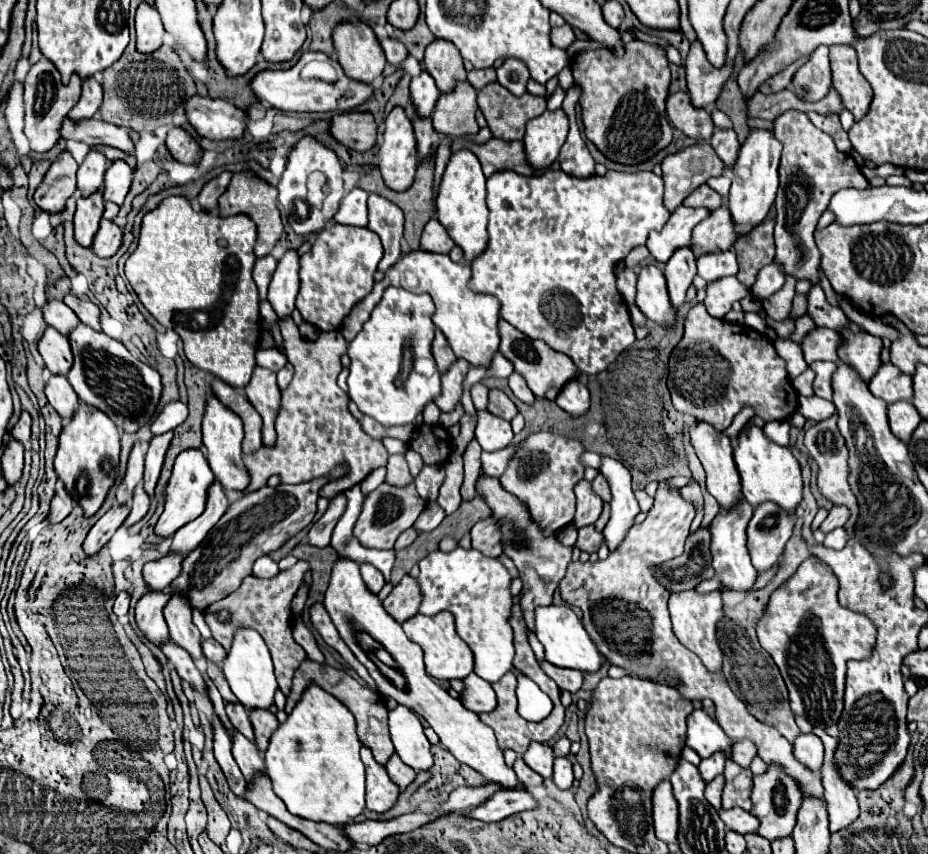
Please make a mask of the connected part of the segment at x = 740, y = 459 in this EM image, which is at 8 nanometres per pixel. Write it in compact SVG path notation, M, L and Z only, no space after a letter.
M748 423L736 437L734 463L740 473L742 497L752 507L758 507L764 501L772 501L782 509L786 509L788 513L794 513L796 505L802 501L802 475L800 475L800 465L790 449L776 445L764 435L760 427Z

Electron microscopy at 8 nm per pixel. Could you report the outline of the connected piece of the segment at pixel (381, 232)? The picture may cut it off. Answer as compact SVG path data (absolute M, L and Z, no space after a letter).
M370 195L368 211L370 211L368 229L374 231L384 245L384 257L378 263L378 271L384 273L400 257L404 215L394 203L388 203L388 199L384 199L380 195Z

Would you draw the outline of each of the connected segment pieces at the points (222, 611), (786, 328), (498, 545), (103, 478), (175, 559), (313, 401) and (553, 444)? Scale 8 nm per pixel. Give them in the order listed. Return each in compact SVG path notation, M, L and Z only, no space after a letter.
M298 561L294 567L280 571L274 579L260 579L260 577L250 575L242 581L242 585L234 593L224 597L222 601L212 603L212 607L208 607L204 611L206 623L212 631L212 637L222 643L226 653L232 647L234 633L238 627L250 627L262 635L262 639L266 641L266 645L270 649L270 655L272 655L272 661L276 667L278 685L280 685L280 691L284 693L284 697L288 697L288 693L290 693L292 677L294 677L296 669L300 667L300 663L304 659L308 659L306 651L292 637L292 609L290 609L292 599L294 599L296 591L300 589L302 577L308 569L309 565L306 561Z
M767 317L766 323L776 331L778 337L782 338L789 337L795 329L795 321L790 318L786 318L781 322L776 322L775 320Z
M486 517L486 519L478 521L478 525L472 529L472 547L482 551L488 557L502 555L504 545L502 545L500 521L496 517Z
M80 401L72 421L62 427L54 467L64 487L68 487L68 491L76 495L74 499L84 507L86 515L94 515L104 503L106 493L112 487L118 473L118 455L120 433L114 421L104 411Z
M170 553L158 561L144 565L144 579L148 589L166 589L182 573L184 555Z
M288 319L288 323L280 323L280 329L288 361L294 367L294 379L282 393L276 417L276 443L272 447L262 445L254 453L244 455L244 465L252 475L252 483L244 493L264 487L272 475L280 475L282 483L296 485L322 477L340 463L348 463L350 475L328 483L328 499L334 499L338 493L358 485L374 469L384 467L388 451L382 447L382 441L376 441L362 431L360 423L348 411L348 395L336 383L342 371L340 357L348 347L340 331L328 331L328 335L318 335L316 341L306 341L300 337L292 319Z
M538 431L530 433L526 441L520 443L516 453L512 455L506 471L498 479L502 489L512 493L530 513L532 521L544 531L546 537L556 537L556 533L574 521L576 497L574 485L584 479L586 465L582 463L582 453L586 447L570 437Z

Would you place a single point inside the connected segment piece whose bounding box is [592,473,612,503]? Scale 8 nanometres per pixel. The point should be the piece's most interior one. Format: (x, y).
(600, 485)

